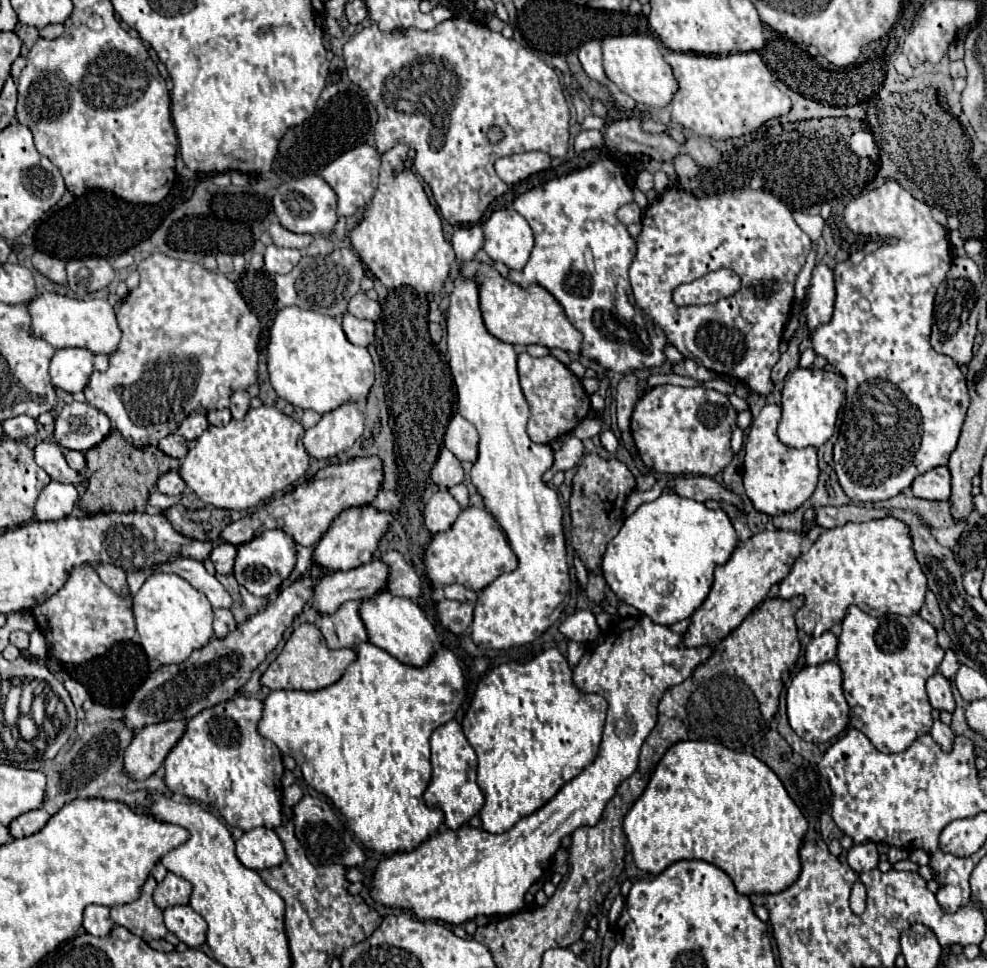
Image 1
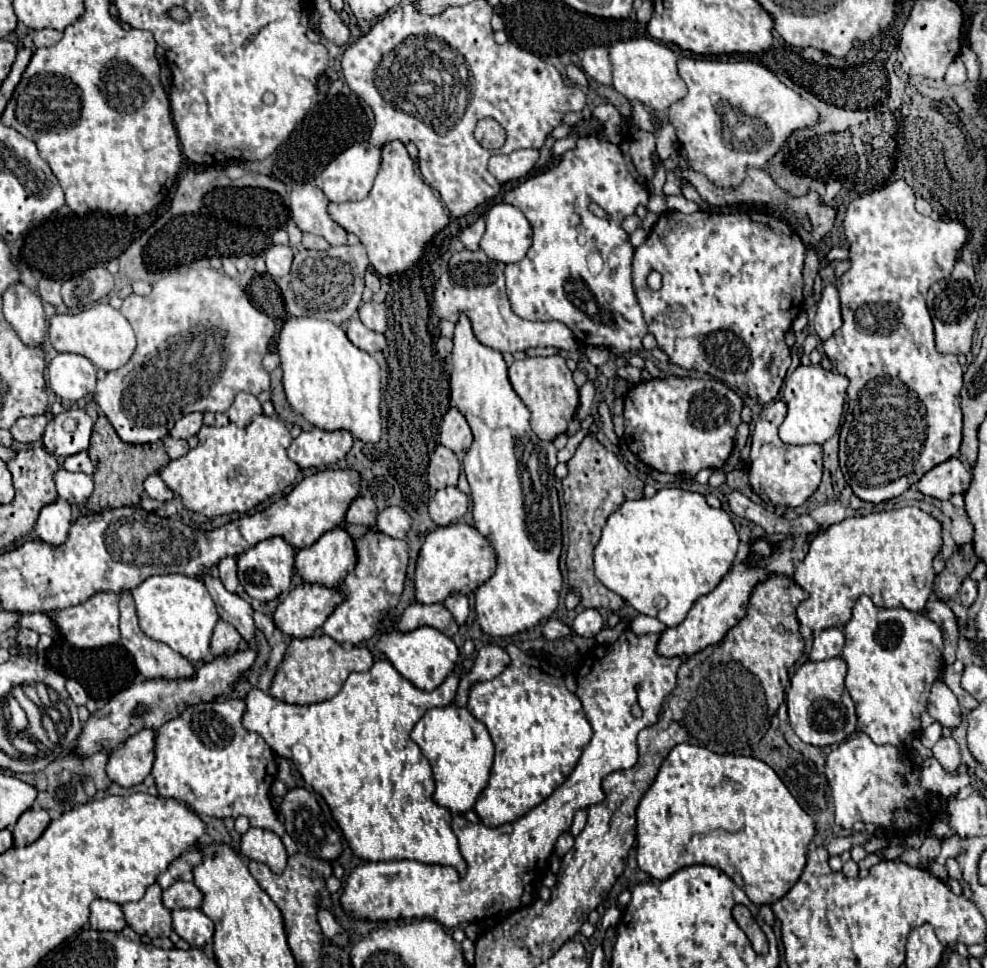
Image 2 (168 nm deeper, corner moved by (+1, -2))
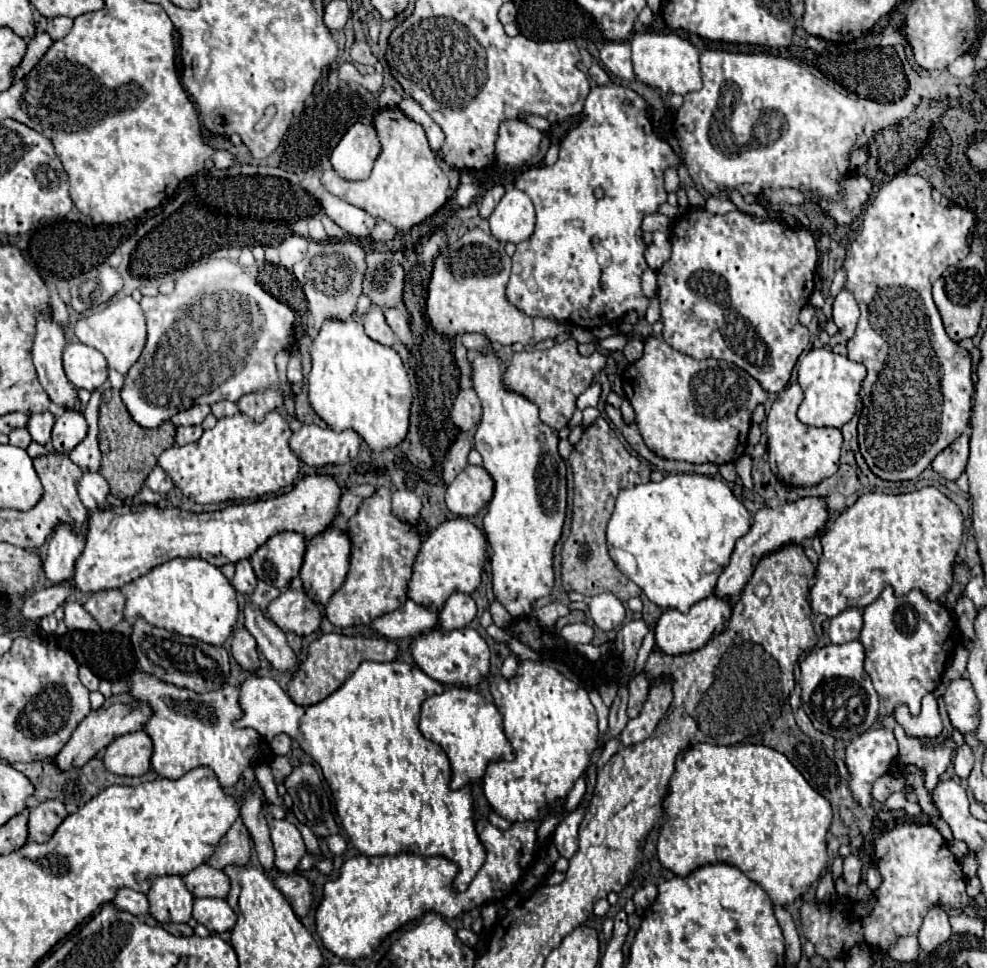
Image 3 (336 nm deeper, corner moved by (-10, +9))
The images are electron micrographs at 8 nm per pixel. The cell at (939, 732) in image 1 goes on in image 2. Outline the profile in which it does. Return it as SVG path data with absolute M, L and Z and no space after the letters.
M942 737L932 747L932 753L946 771L952 773L952 771L956 771L960 767L960 747L952 737Z

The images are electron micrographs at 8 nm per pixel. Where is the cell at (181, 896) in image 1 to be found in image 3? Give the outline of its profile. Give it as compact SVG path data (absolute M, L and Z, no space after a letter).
M201 864L193 868L189 874L183 876L185 888L195 896L211 896L211 898L225 898L229 892L229 878L223 874L223 870L215 870L207 864Z

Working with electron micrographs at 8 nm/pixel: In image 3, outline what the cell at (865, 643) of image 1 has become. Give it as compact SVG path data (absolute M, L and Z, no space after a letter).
M887 586L875 602L863 608L859 642L865 648L865 672L879 694L879 714L893 716L893 710L905 704L917 716L923 696L933 692L941 682L947 652L955 648L955 622L945 606L927 600L919 590L911 590L899 598L897 622L897 596Z

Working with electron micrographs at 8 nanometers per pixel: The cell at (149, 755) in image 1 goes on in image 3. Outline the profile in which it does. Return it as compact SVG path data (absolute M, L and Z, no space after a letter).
M145 730L115 738L103 756L105 768L121 776L143 776L151 768L153 740Z

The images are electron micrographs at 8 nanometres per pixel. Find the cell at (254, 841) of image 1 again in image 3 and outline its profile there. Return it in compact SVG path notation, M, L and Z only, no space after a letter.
M271 820L269 822L271 840L275 848L275 866L279 872L295 872L299 860L303 858L305 844L295 824L289 820Z

